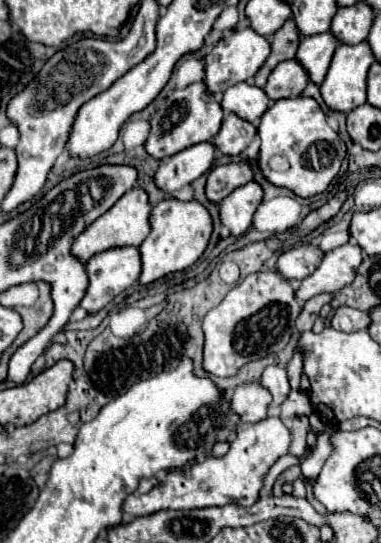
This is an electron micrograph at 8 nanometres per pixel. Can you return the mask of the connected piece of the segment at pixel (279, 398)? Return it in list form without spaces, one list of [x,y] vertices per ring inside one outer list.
[[[277,365],[265,369],[265,373],[261,377],[261,385],[271,391],[271,395],[273,395],[273,403],[271,405],[281,405],[287,399],[289,391],[291,391],[289,379],[287,379],[287,369],[285,367],[277,367]]]

